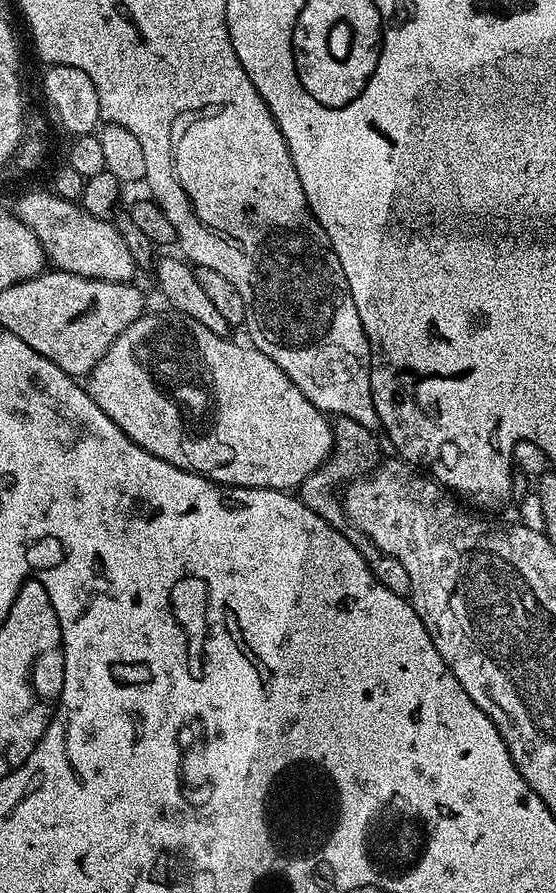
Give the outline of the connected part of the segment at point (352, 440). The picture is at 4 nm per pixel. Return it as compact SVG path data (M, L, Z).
M335 417L332 424L332 452L322 467L314 470L314 474L310 474L310 478L306 478L300 483L298 498L307 508L314 510L314 514L318 514L318 518L322 518L334 530L338 530L348 539L350 546L354 546L354 550L358 550L358 554L362 554L366 566L370 566L374 578L378 578L378 582L382 582L382 586L386 586L386 590L394 590L394 594L408 598L412 595L412 583L410 574L406 574L406 566L402 566L402 562L398 562L398 558L390 558L390 554L378 550L378 546L374 546L374 542L370 542L368 535L354 527L349 522L347 514L344 513L342 489L349 482L367 476L377 464L381 463L382 455L380 456L380 444L376 441L376 435L377 433L373 429L362 426L362 422L354 422L354 418Z

